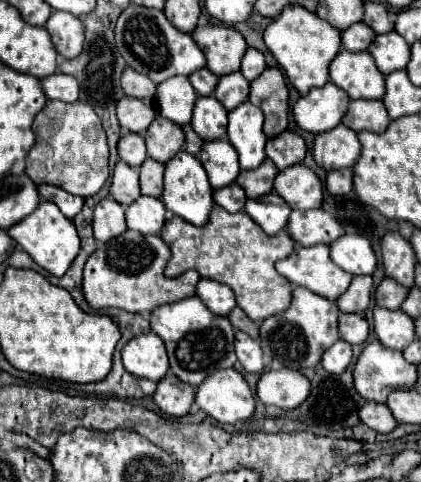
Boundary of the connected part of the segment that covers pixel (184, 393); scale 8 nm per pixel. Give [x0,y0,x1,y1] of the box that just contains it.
[153,373,195,417]

